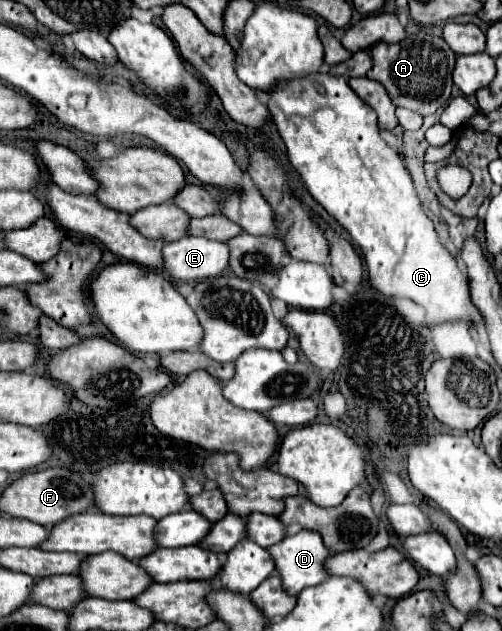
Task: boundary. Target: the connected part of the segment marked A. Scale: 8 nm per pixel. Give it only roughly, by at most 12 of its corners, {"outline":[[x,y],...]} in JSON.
{"outline":[[420,29],[370,49],[368,77],[394,105],[450,101],[456,55]]}

